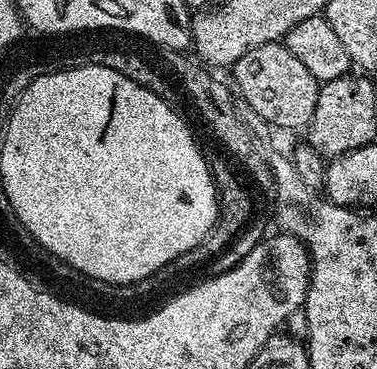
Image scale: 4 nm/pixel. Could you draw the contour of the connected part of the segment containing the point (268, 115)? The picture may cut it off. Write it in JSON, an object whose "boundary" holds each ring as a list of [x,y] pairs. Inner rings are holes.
{"boundary":[[[282,41],[261,44],[259,48],[253,48],[249,52],[245,52],[230,67],[229,73],[235,77],[236,87],[234,86],[234,89],[237,94],[237,89],[239,89],[244,104],[261,121],[268,122],[271,126],[280,126],[283,130],[299,131],[302,131],[311,123],[313,108],[317,108],[317,96],[321,84],[313,76],[313,72],[309,72],[309,68],[305,68],[305,64],[301,64],[301,60],[297,60],[297,56],[293,56],[293,52],[289,52],[289,48]]]}

